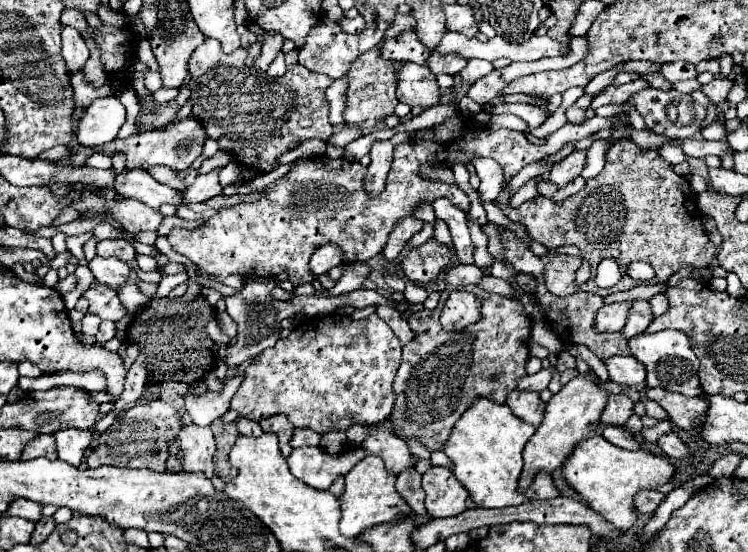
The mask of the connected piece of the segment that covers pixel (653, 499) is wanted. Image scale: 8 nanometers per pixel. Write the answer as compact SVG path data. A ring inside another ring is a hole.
M642 490L642 492L636 494L634 504L636 504L636 510L638 510L640 514L652 516L664 498L666 498L666 496L660 494L658 490Z

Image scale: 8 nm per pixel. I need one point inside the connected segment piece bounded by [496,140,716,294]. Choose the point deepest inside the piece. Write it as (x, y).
(637, 208)

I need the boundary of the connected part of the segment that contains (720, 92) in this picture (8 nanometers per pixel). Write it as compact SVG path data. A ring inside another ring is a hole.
M714 78L710 84L702 86L702 92L714 102L714 104L720 104L720 102L726 102L726 94L728 90L732 88L732 80L728 78Z

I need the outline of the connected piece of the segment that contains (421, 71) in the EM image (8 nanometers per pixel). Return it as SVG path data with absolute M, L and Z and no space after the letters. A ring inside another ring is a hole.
M404 62L398 68L398 78L400 80L396 96L400 102L408 106L420 106L422 110L440 104L440 86L436 82L436 76L428 70L428 66Z

